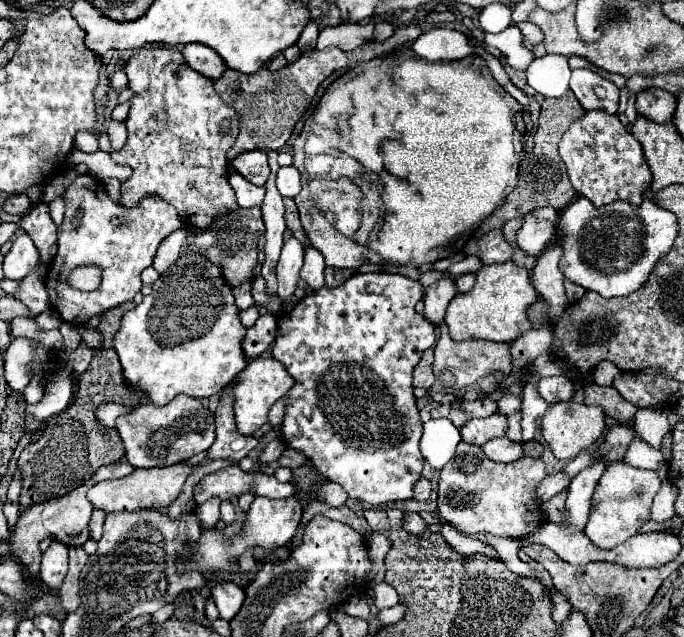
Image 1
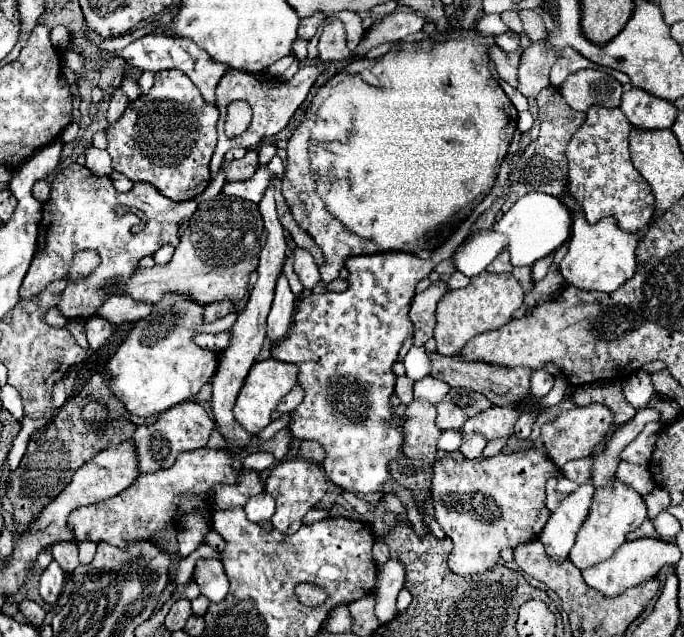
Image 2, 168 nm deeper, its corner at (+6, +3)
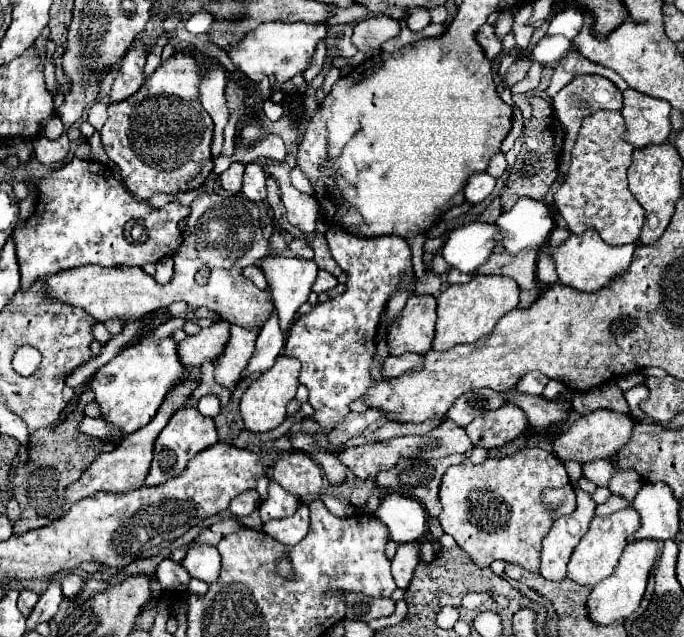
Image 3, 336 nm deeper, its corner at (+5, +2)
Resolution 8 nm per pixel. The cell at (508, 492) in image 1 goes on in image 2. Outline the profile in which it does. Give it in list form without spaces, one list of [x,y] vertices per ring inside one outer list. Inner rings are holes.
[[[537,448],[481,460],[435,460],[431,486],[435,520],[453,540],[447,566],[459,576],[477,574],[495,566],[503,548],[535,540],[551,514],[545,506],[545,482],[559,474],[559,468]]]

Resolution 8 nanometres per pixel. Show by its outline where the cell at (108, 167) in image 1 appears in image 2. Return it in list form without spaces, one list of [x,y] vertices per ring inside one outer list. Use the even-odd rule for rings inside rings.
[[[111,172],[109,178],[113,180],[113,186],[115,186],[117,190],[121,190],[121,192],[127,192],[127,190],[133,188],[133,182],[131,182],[127,176],[123,176],[121,172]]]

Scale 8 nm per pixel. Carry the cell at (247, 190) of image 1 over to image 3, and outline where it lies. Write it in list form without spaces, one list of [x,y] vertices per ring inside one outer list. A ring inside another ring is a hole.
[[[258,163],[246,165],[244,183],[242,183],[242,193],[244,193],[250,201],[264,201],[264,197],[266,197],[264,183],[266,183],[266,173],[262,171],[262,165],[258,165]]]

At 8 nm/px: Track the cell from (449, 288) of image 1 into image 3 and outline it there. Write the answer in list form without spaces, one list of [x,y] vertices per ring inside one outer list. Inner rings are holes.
[[[430,295],[408,297],[406,307],[388,325],[386,333],[388,353],[424,355],[432,347],[434,323],[436,323],[436,299]]]

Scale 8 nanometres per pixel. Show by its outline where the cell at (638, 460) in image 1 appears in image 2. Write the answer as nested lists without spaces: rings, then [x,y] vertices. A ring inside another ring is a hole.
[[[621,462],[617,468],[617,476],[621,476],[621,480],[625,480],[625,484],[633,484],[633,488],[643,496],[655,488],[655,482],[651,480],[651,474],[647,472],[645,466]]]

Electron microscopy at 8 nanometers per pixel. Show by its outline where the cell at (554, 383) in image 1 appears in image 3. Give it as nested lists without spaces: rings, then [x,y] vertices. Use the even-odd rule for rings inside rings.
[[[532,371],[532,373],[524,375],[524,377],[518,381],[516,391],[520,391],[520,393],[528,393],[528,395],[542,395],[546,383],[548,383],[548,377],[544,377],[544,373],[540,373],[540,371]]]

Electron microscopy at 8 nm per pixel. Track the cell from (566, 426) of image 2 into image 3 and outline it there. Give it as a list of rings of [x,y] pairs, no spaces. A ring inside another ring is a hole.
[[[598,409],[598,411],[592,411],[584,417],[580,417],[566,433],[562,433],[552,443],[552,449],[554,449],[556,457],[560,457],[562,461],[574,459],[578,463],[586,463],[586,461],[594,461],[594,459],[606,459],[606,457],[610,459],[628,443],[628,439],[632,437],[632,427],[634,427],[634,421],[630,415]]]

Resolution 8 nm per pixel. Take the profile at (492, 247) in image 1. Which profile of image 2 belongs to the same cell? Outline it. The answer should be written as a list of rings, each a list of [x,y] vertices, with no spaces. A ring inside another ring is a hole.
[[[503,250],[495,260],[493,260],[493,264],[487,268],[489,272],[511,272],[511,260],[509,260],[509,252],[507,250]]]

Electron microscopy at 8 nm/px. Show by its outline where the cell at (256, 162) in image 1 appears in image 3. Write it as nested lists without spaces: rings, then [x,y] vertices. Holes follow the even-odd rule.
[[[232,163],[228,171],[220,175],[220,185],[228,193],[240,193],[242,189],[242,175],[244,175],[244,165],[242,163]]]

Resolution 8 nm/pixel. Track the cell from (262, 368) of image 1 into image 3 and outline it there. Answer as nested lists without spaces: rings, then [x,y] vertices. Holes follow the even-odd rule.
[[[280,355],[276,359],[276,363],[268,369],[268,373],[264,373],[256,381],[252,381],[252,385],[246,389],[246,393],[242,395],[242,401],[240,401],[240,413],[242,413],[244,425],[248,431],[266,433],[266,431],[276,429],[284,421],[286,405],[296,395],[298,375],[300,375],[300,361]]]

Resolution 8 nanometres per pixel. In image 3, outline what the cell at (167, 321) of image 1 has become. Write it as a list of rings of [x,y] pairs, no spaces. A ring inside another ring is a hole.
[[[166,337],[162,341],[146,339],[126,347],[120,355],[106,363],[90,381],[90,389],[94,391],[94,401],[100,407],[102,419],[106,423],[112,423],[124,435],[130,435],[150,423],[168,389],[172,389],[172,385],[178,385],[182,375],[188,371],[184,365],[180,365],[176,349],[178,343],[172,337]]]

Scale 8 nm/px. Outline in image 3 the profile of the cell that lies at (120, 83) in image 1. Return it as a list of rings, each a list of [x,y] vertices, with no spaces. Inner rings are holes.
[[[96,101],[96,103],[88,109],[88,123],[90,123],[92,127],[96,127],[96,133],[100,133],[102,125],[104,125],[104,121],[106,121],[106,107],[108,107],[108,105]]]

